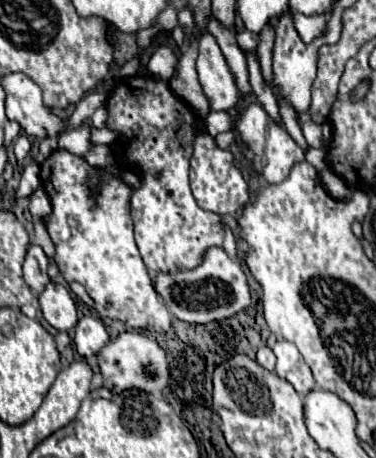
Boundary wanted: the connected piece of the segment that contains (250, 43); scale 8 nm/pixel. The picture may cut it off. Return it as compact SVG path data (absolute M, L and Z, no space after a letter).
M243 31L243 33L237 35L237 41L239 41L239 47L241 47L241 49L257 55L257 45L259 45L259 35L257 35L257 33Z

